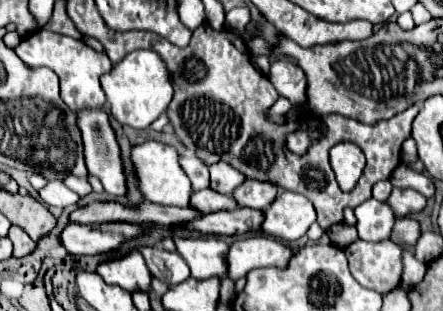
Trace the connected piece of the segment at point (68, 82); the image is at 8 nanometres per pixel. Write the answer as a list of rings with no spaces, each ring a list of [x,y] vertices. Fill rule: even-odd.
[[[44,28],[22,38],[22,42],[16,46],[16,54],[28,66],[34,66],[34,68],[46,66],[46,68],[54,70],[60,78],[60,98],[74,112],[84,110],[84,108],[102,108],[104,106],[106,96],[100,86],[100,76],[112,70],[112,62],[106,54],[86,48],[86,44],[82,40],[74,40],[70,36],[62,36],[62,34],[44,30]]]

